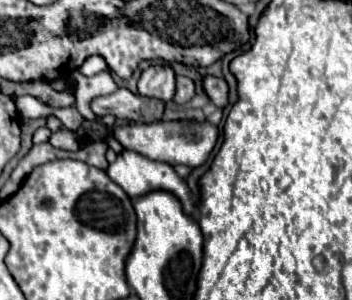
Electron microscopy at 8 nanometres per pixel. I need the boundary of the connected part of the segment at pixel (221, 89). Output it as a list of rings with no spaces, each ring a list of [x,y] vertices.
[[[205,76],[203,78],[203,86],[205,86],[205,92],[209,94],[211,102],[219,108],[225,108],[229,104],[229,98],[227,98],[227,92],[229,92],[229,86],[223,78],[213,78],[213,76]]]

